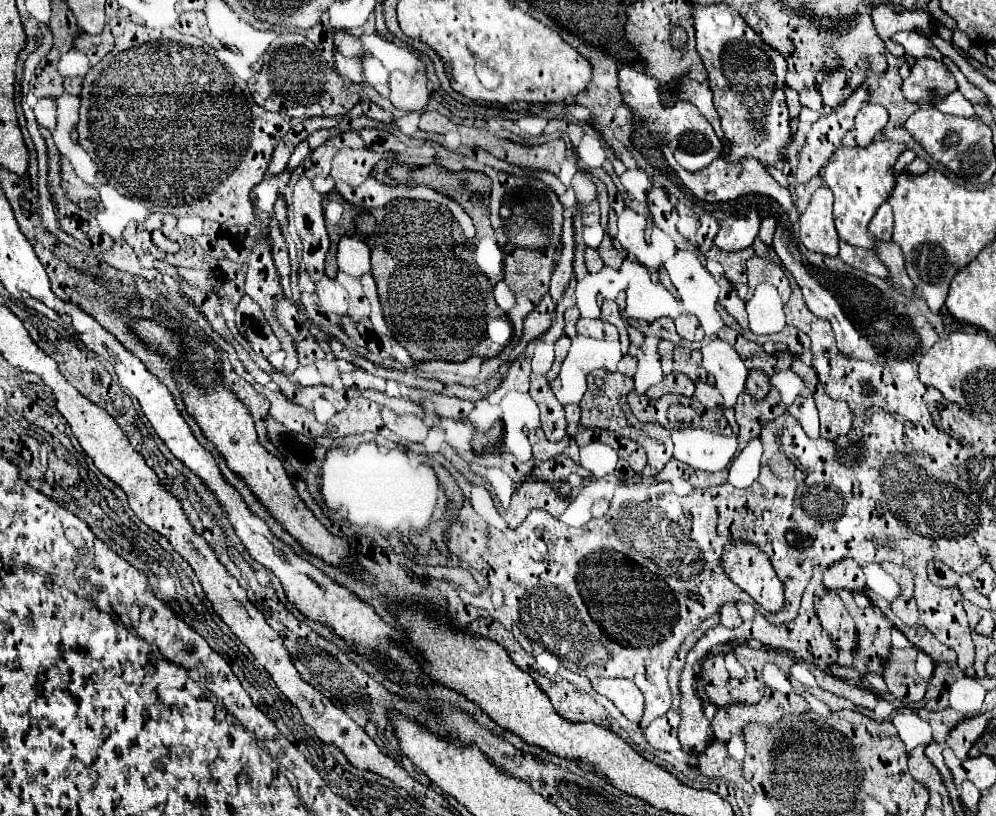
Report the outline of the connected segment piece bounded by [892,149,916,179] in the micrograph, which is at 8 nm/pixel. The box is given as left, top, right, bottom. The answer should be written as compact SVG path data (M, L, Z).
M906 149L906 151L902 151L902 153L898 155L896 163L892 165L892 175L894 175L894 179L898 177L898 173L900 173L900 171L902 171L902 169L904 169L904 167L914 159L914 157L916 157L916 155L914 155L910 149Z

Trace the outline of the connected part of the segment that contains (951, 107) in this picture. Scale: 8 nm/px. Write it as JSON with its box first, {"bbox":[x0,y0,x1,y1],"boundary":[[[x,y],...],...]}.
{"bbox":[934,91,976,117],"boundary":[[[960,91],[950,93],[948,97],[944,97],[944,101],[936,101],[934,107],[936,107],[938,111],[942,111],[942,113],[960,115],[960,117],[972,117],[972,115],[976,115],[972,103],[970,103]]]}

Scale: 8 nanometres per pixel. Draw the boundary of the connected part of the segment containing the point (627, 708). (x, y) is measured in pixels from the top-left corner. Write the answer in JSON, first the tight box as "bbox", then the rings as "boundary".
{"bbox":[592,677,644,721],"boundary":[[[594,677],[592,679],[592,687],[596,693],[608,697],[618,709],[620,713],[630,719],[630,721],[638,721],[642,717],[644,711],[644,697],[640,693],[640,689],[628,681],[628,679],[604,679],[604,677]]]}

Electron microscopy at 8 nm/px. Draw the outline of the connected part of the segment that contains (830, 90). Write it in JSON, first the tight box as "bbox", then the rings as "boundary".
{"bbox":[820,71,846,109],"boundary":[[[842,71],[828,73],[820,83],[820,93],[824,97],[824,105],[828,109],[836,109],[842,101],[842,93],[846,87],[846,75]]]}

